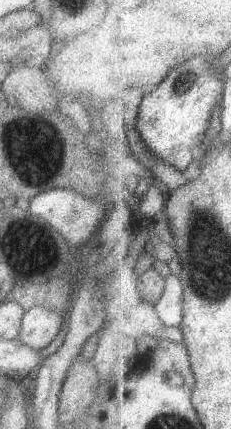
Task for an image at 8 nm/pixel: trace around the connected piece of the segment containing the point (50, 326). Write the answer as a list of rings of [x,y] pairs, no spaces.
[[[36,306],[23,312],[18,340],[34,350],[48,346],[62,326],[64,318],[50,308]]]

